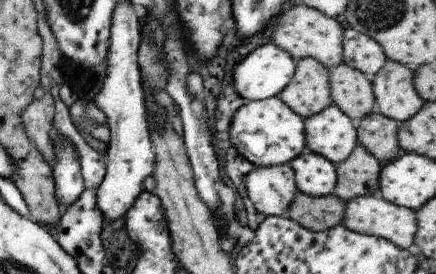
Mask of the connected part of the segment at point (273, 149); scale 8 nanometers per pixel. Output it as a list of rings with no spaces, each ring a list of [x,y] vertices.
[[[279,95],[270,99],[249,101],[233,115],[229,139],[240,155],[257,166],[290,164],[307,151],[306,119],[284,103]]]

